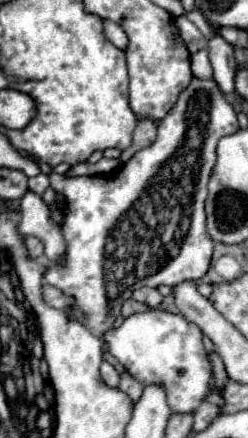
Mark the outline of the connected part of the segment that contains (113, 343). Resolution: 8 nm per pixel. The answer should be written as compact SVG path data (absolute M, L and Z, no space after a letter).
M150 309L146 313L136 313L124 319L124 323L118 329L110 329L104 339L108 341L108 351L142 383L162 383L168 395L168 405L174 413L192 413L196 407L204 401L208 393L208 379L212 375L210 361L206 359L206 349L202 345L202 333L200 329L186 321L182 315L160 311L160 309Z

